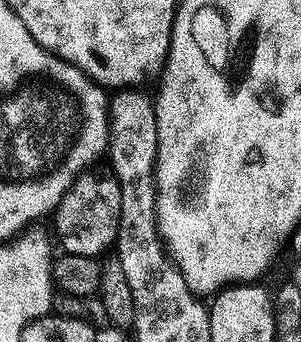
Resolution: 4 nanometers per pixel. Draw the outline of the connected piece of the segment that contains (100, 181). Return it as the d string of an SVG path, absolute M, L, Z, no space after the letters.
M93 172L82 175L62 197L51 218L58 236L61 237L60 249L67 254L100 259L104 250L114 249L119 232L120 211L121 197L116 178L96 178Z

